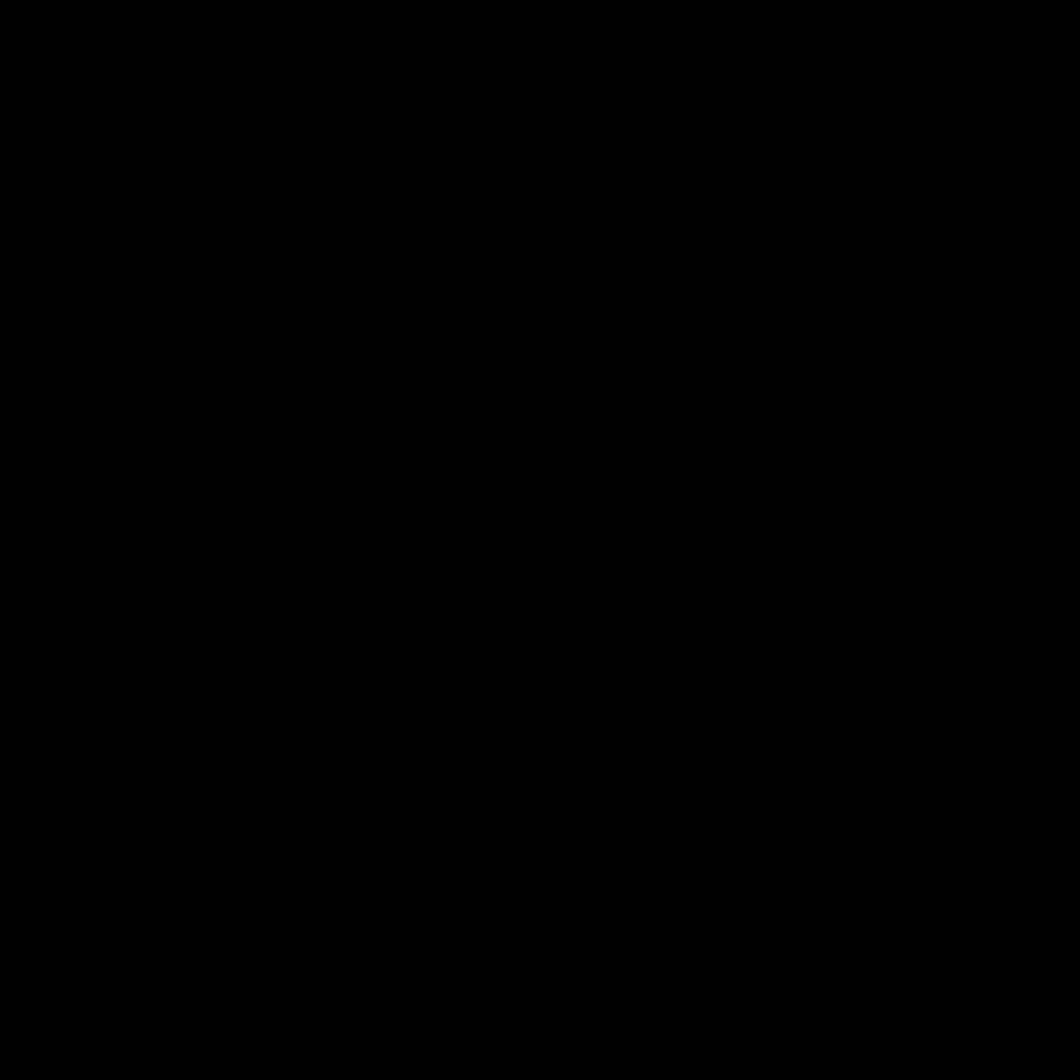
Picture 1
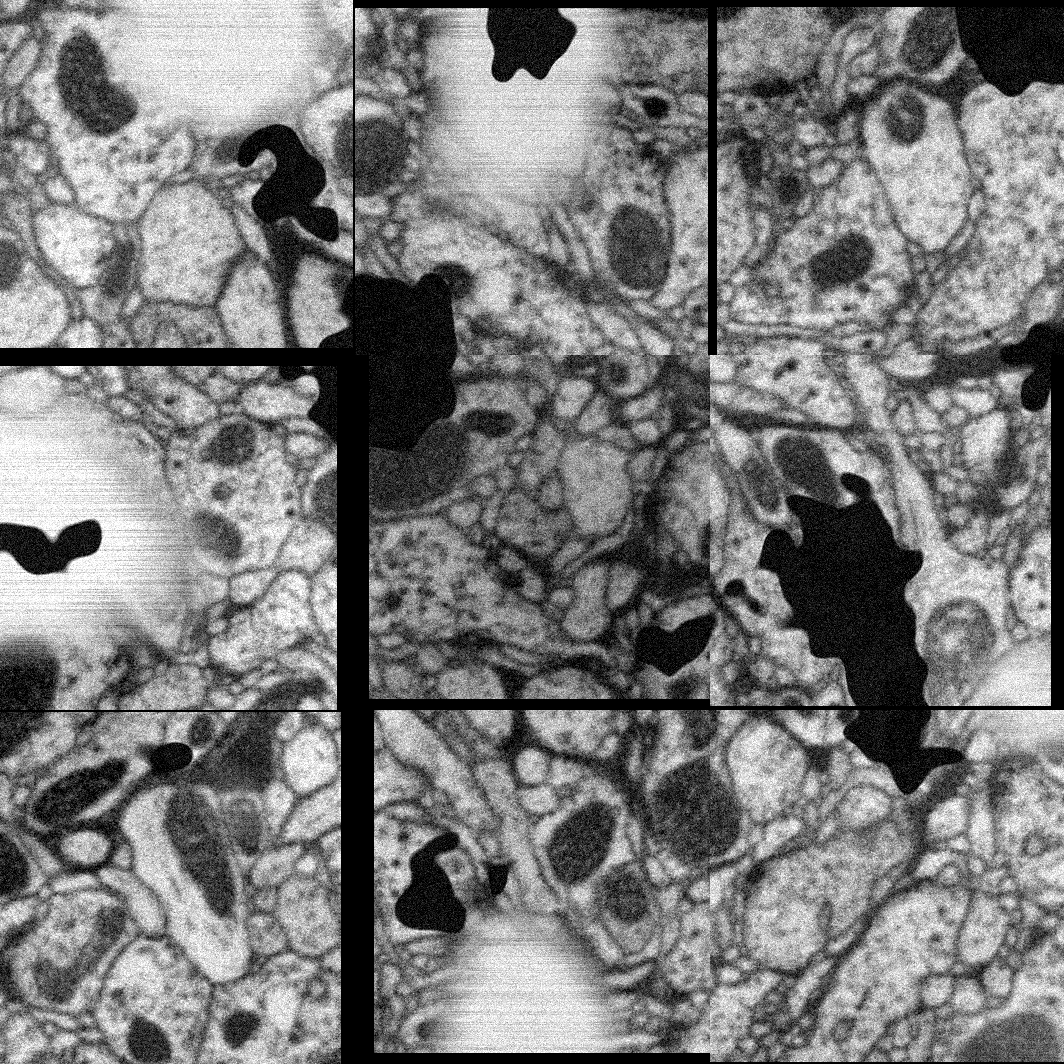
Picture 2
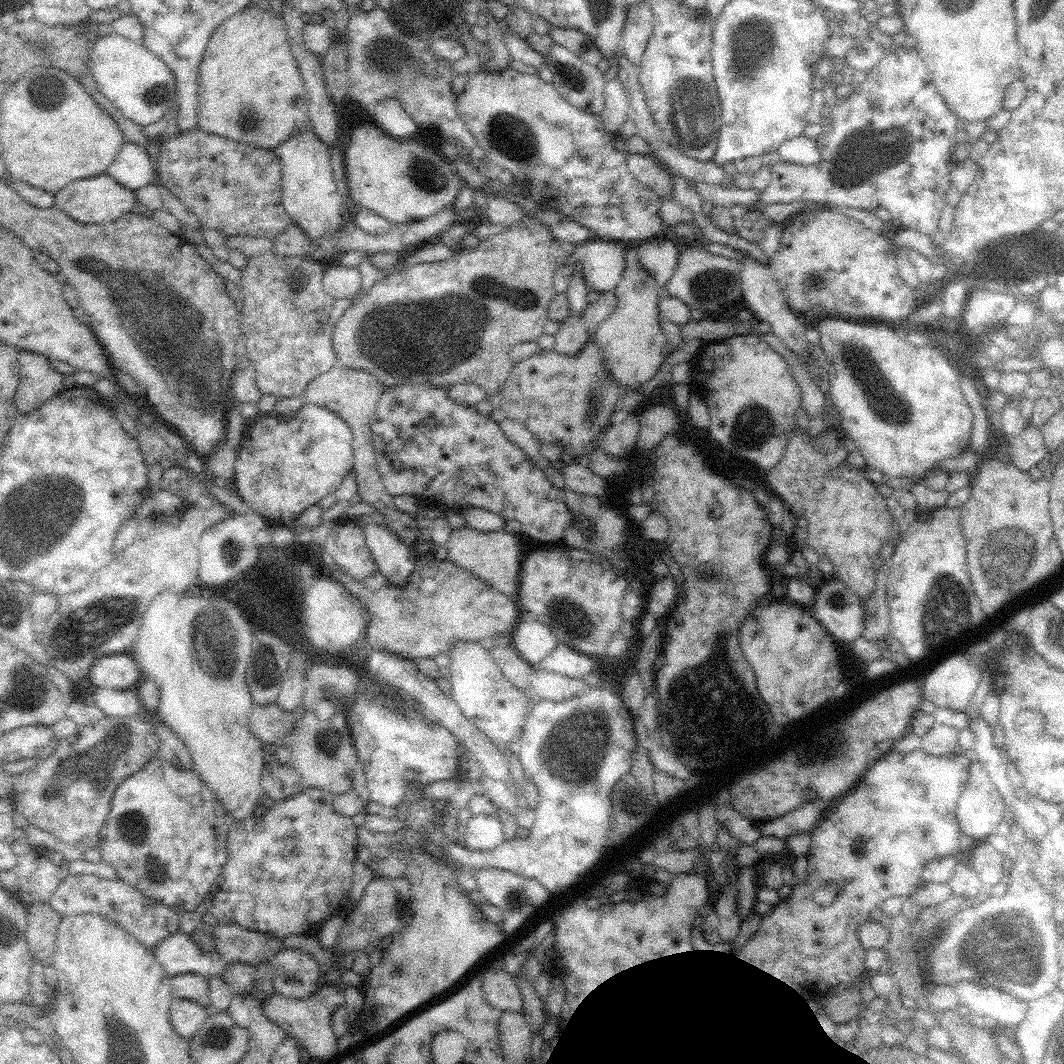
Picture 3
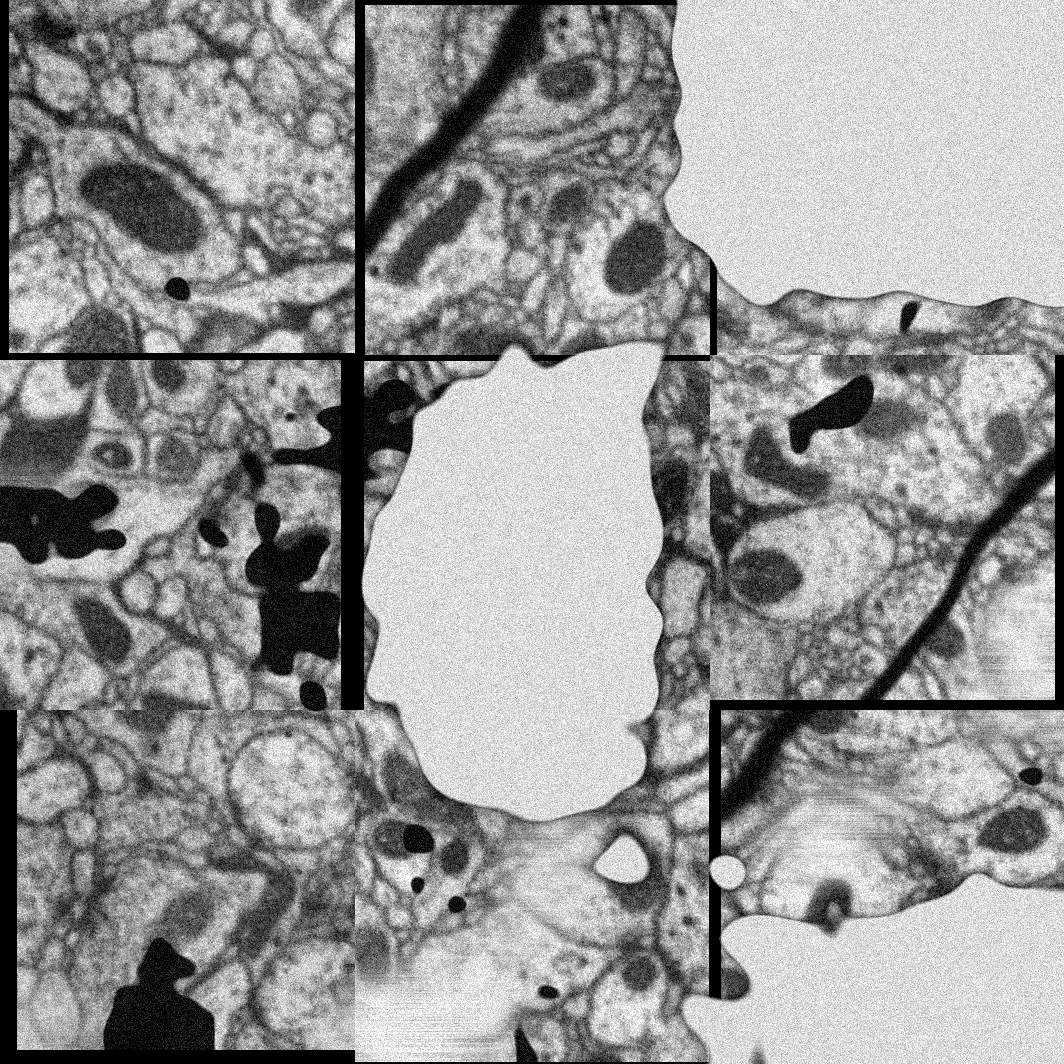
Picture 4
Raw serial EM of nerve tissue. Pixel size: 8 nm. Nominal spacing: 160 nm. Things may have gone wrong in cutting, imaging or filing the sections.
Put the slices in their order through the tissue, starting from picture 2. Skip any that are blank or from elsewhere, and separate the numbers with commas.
2, 3, 4

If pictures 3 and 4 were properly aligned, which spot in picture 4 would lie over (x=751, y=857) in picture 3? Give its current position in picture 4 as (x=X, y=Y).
(x=268, y=264)

